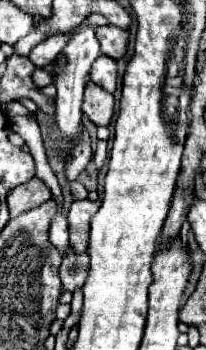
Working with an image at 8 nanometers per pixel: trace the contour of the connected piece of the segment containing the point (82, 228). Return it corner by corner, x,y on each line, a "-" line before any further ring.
76,200
68,212
68,230
70,230
70,246
74,252
86,252
88,248
88,232
90,232
90,218
98,212
100,202
90,200

